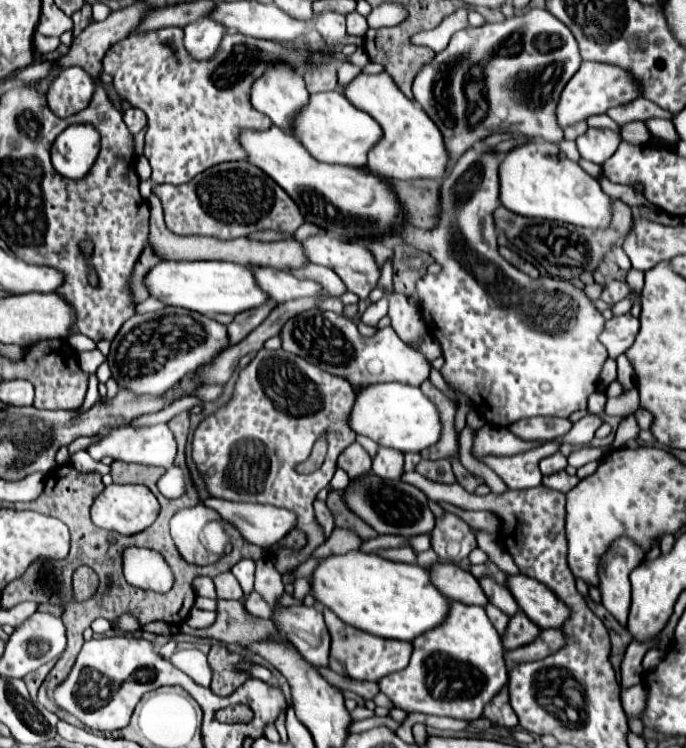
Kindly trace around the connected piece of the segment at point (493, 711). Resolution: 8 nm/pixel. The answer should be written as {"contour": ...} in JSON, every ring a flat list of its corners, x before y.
{"contour":[[503,688,503,692,499,692,499,696,495,696,495,700,491,700,491,704,487,704,485,718,489,718,493,724,505,726,505,728,515,728,519,724,517,714,509,704,507,688]]}

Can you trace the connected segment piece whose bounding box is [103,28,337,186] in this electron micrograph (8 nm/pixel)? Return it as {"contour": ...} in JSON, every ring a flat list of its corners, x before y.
{"contour":[[161,28,159,32,147,32,147,36,129,36,117,44,113,44,105,58,103,58,103,72,111,74,113,84,127,102,135,108,141,108,147,114,147,136,145,136,145,156,153,168,151,180,155,184,187,184,193,176,201,174,203,170,233,160,247,160,247,152,241,146,241,132,255,130,263,132,269,130,273,124,257,112,251,102,251,88,257,78,261,78,269,66,275,64,289,64,299,74,305,74,305,66,317,60,327,60,337,50,331,48,327,42,321,42,321,48,313,48,307,42,273,42,273,40,259,40,249,38,243,34,227,34,219,52,207,60,197,62,187,56,183,48,181,28]]}

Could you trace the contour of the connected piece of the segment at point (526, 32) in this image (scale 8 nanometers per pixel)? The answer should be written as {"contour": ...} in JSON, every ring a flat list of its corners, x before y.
{"contour":[[531,8,523,14,505,18,503,22,489,22,479,28,465,28,453,34,449,46,439,52,431,64,425,64,419,70,413,82,413,94,415,102,419,102,431,120,439,124,453,162,491,132,519,132,541,136,547,142,559,144,563,140,563,130,555,124,555,106,561,90,579,70,581,62,583,58,579,54,579,44,571,30,549,10]]}

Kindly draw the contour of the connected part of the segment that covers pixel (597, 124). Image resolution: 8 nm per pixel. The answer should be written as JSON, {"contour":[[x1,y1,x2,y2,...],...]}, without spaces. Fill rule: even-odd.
{"contour":[[607,114,591,116,591,118,587,120,587,124,589,124,591,128,609,128,609,130,613,130,613,132,621,132,621,126,619,126,617,122,613,122]]}

